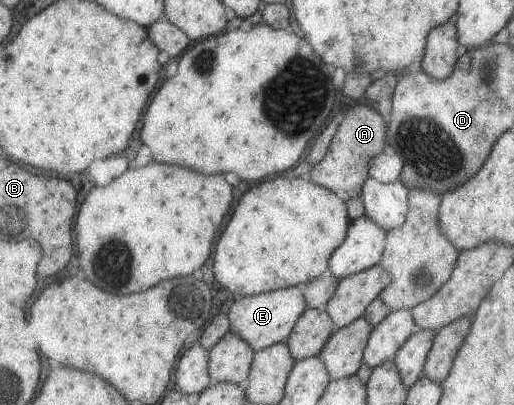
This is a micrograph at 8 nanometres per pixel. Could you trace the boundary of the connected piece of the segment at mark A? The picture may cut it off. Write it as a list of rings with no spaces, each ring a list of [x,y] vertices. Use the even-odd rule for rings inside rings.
[[[358,104],[344,116],[338,133],[334,136],[328,155],[313,166],[309,178],[336,192],[344,201],[363,194],[364,184],[370,177],[371,161],[389,148],[389,124],[370,105]]]

